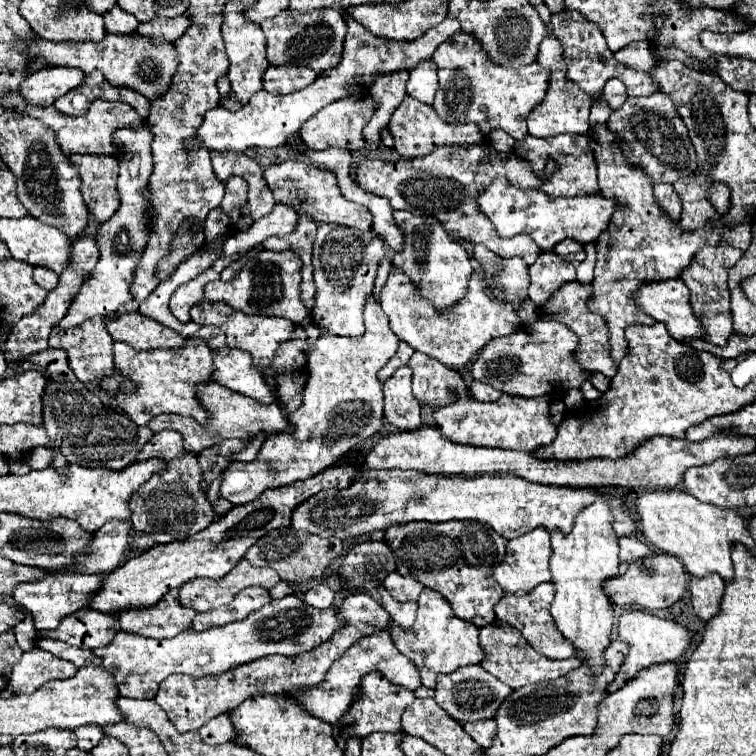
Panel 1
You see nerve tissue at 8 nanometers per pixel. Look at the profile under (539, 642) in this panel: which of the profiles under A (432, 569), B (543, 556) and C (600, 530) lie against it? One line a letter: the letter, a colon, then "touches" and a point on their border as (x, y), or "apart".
A: touches (495, 606)
B: touches (529, 590)
C: touches (555, 621)

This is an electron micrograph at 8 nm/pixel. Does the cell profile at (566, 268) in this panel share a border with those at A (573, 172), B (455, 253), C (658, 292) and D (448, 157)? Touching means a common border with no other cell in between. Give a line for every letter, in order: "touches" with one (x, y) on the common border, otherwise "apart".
A: apart
B: apart
C: apart
D: touches (536, 259)

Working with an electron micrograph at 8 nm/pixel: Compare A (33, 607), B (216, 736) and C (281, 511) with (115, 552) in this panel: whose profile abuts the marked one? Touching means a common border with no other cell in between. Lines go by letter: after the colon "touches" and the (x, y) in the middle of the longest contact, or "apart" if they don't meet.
A: touches (84, 572)
B: apart
C: touches (114, 567)

